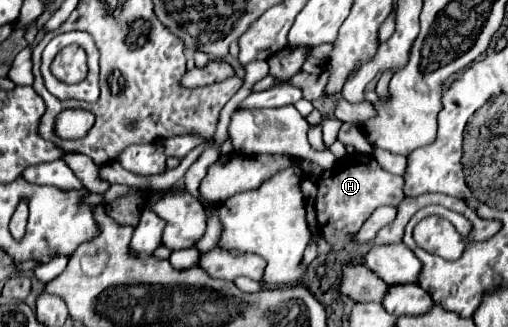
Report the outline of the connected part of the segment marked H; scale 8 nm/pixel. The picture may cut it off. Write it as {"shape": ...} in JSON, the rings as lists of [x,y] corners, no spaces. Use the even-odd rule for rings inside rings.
{"shape":[[[345,155],[343,159],[335,161],[335,165],[327,171],[323,171],[317,177],[319,195],[315,199],[315,211],[319,221],[319,231],[333,247],[343,247],[349,243],[347,235],[361,229],[361,225],[367,221],[367,217],[383,205],[397,207],[403,195],[403,177],[387,173],[379,167],[375,157],[371,155]]]}

